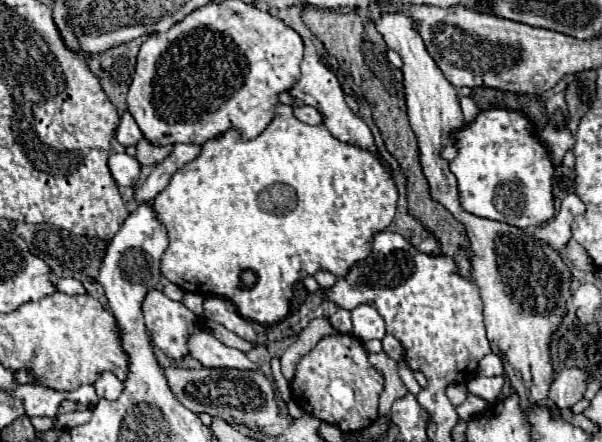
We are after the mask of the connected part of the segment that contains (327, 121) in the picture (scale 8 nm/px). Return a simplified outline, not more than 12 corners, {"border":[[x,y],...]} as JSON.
{"border":[[305,40],[289,94],[323,116],[329,132],[377,154],[369,126],[345,104],[337,76]]}

